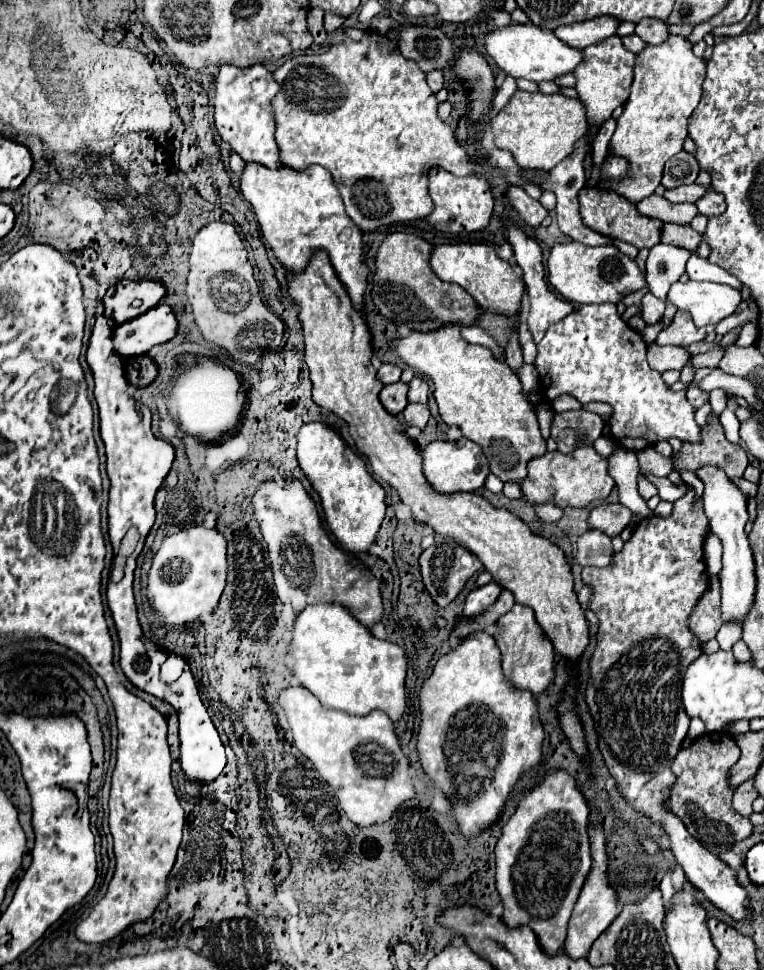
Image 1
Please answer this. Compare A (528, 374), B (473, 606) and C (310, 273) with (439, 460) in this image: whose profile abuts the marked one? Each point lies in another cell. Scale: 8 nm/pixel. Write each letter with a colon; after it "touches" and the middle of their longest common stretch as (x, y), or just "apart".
A: apart
B: apart
C: touches (432, 486)

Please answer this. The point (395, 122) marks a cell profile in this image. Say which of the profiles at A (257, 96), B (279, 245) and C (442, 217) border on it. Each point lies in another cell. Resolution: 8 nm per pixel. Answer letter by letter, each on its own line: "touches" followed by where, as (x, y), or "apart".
A: touches (274, 118)
B: touches (337, 189)
C: touches (451, 173)

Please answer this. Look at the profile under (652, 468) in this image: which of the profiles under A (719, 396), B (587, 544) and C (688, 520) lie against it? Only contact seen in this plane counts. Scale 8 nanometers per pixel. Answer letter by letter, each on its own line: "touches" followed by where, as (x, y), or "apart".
A: apart
B: apart
C: apart

